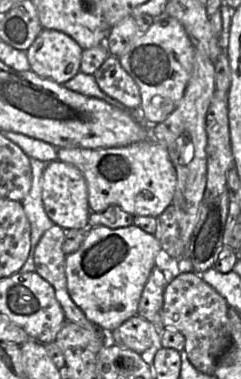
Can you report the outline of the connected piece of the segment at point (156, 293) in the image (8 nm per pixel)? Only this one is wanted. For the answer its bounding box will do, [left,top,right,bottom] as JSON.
[137,266,167,330]

